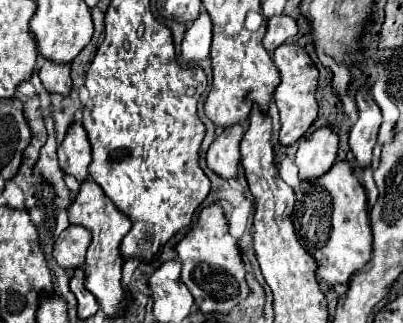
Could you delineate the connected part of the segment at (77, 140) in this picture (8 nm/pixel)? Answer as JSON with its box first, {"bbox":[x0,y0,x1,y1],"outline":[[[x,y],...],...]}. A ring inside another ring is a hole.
{"bbox":[57,122,91,182],"outline":[[[79,122],[71,124],[57,154],[59,154],[59,168],[63,174],[71,174],[79,182],[89,178],[91,146],[89,146],[87,132],[85,132],[83,124],[79,124]]]}

